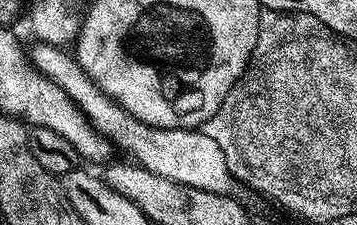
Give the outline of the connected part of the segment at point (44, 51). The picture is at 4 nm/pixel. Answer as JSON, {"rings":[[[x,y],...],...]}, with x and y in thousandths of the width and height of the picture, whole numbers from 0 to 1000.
{"rings":[[[104,191],[95,204],[95,218],[87,218],[92,289],[213,453],[286,604],[303,609],[336,667],[356,662],[378,698],[373,707],[392,747],[504,822],[557,831],[557,849],[639,862],[655,853],[655,769],[641,751],[636,707],[625,689],[625,653],[613,653],[613,636],[602,636],[591,600],[580,600],[560,569],[459,573],[378,529],[378,511],[325,467],[252,356],[202,231],[165,200]]]}

